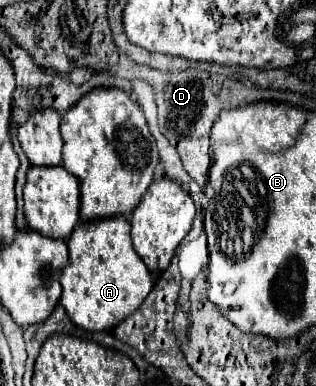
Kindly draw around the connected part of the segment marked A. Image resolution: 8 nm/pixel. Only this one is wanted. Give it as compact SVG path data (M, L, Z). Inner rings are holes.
M104 218L78 224L68 240L68 250L70 260L60 276L60 304L68 318L86 332L102 332L118 326L140 308L154 286L150 270L132 248L130 222L126 218Z

